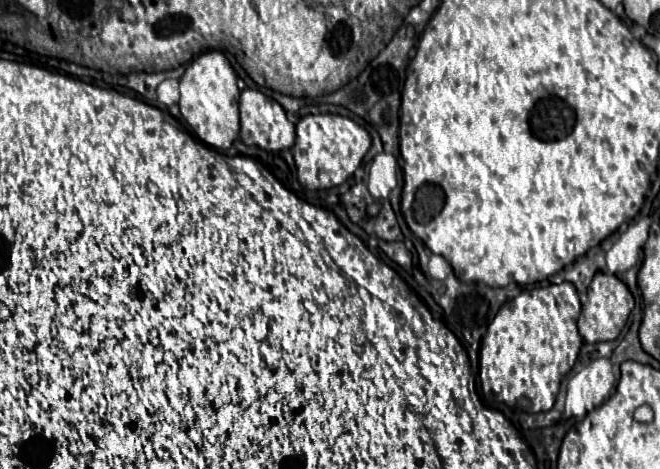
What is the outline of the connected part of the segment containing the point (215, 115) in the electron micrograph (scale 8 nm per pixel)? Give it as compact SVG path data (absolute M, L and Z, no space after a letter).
M217 50L201 54L179 78L179 90L181 116L187 120L197 138L213 148L227 150L239 134L239 88L229 60Z

